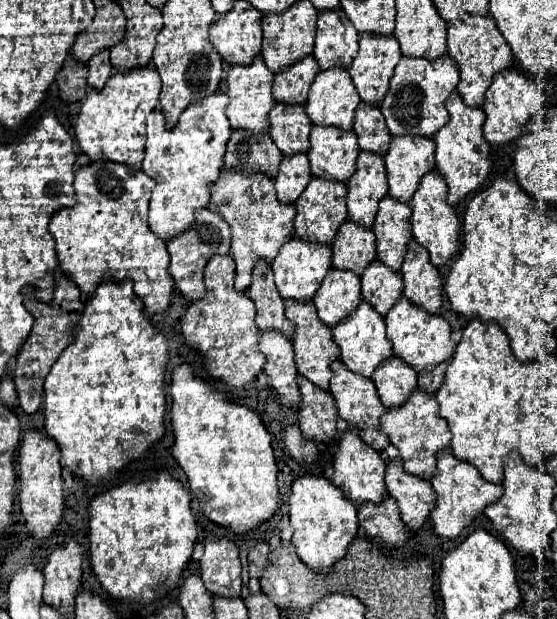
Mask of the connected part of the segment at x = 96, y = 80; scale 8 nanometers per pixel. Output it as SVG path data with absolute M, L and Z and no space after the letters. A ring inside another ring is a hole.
M103 50L101 54L93 56L93 60L89 62L89 86L93 90L101 90L105 86L105 82L109 80L109 74L113 74L113 66L109 62L109 50Z

